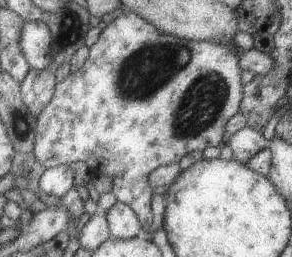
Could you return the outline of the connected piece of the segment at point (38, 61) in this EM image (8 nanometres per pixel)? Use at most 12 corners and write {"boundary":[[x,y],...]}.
{"boundary":[[45,20],[23,22],[18,46],[31,69],[48,69]]}

